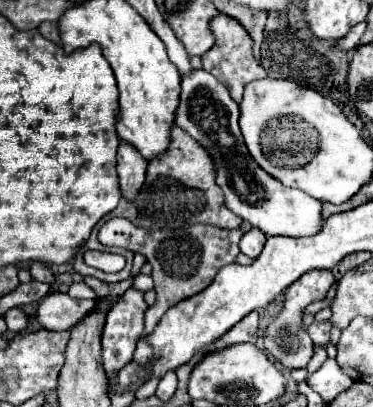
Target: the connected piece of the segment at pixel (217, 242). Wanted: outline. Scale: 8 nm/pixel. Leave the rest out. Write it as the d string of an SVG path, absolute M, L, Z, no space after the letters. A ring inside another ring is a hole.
M110 219L102 225L98 239L104 245L110 245L110 247L116 245L116 247L124 247L134 253L140 253L152 265L156 303L148 307L144 315L144 333L134 351L134 359L140 367L152 365L152 347L146 337L154 331L160 317L176 303L206 289L214 281L214 275L218 273L220 267L234 263L236 255L240 253L238 241L242 235L244 233L240 229L220 229L214 225L200 225L200 223L186 225L184 229L158 229L158 231L134 227L128 219Z

